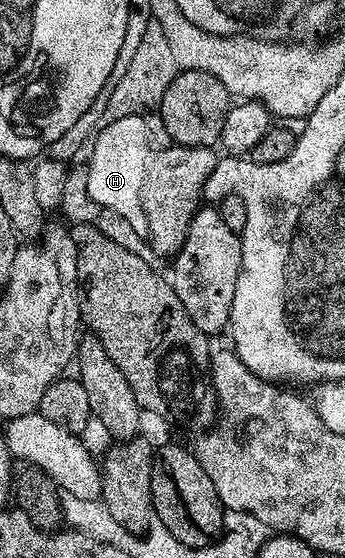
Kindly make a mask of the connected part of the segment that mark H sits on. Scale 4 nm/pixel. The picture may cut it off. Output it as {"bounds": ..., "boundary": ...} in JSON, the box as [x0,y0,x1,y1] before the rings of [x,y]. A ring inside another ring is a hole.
{"bounds":[87,115,149,237],"boundary":[[[120,115],[111,120],[104,129],[104,140],[95,140],[95,153],[87,171],[87,198],[116,213],[134,227],[136,234],[144,237],[148,234],[149,223],[141,207],[140,197],[148,159],[146,155],[130,154],[134,148],[146,143],[146,119],[141,115]]]}

